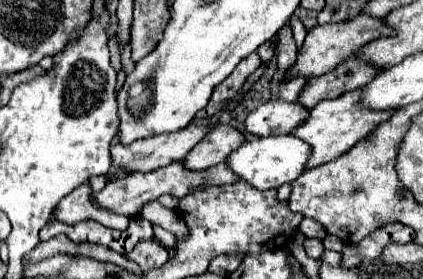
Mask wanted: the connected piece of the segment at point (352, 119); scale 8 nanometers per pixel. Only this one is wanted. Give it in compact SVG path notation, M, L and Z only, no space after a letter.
M356 90L354 92L346 92L334 100L322 100L320 104L316 104L308 118L296 126L290 134L304 140L310 146L310 158L306 162L306 168L316 168L320 164L326 164L330 160L336 160L336 156L342 156L344 152L348 152L348 148L352 148L352 144L356 144L360 138L368 136L368 132L372 132L372 128L380 122L384 122L388 116L392 116L392 112L364 112L364 108L356 108Z

